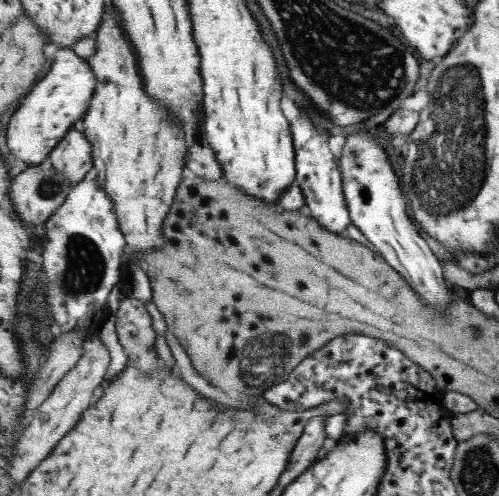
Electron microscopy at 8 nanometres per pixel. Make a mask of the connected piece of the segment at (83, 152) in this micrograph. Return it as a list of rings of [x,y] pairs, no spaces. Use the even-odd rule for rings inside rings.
[[[78,123],[71,127],[49,158],[55,168],[65,173],[73,184],[77,184],[94,172],[92,152],[93,145]]]

